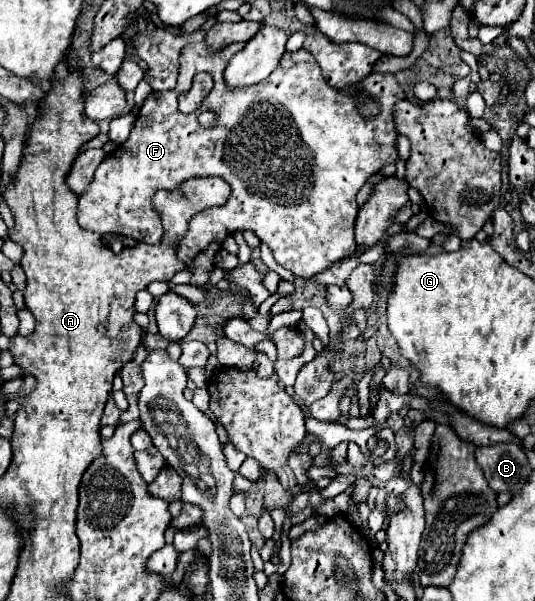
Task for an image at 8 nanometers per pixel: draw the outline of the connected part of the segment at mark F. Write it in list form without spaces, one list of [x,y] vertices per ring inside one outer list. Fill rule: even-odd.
[[[196,42],[184,46],[180,54],[180,76],[178,88],[170,92],[152,92],[134,122],[130,138],[120,144],[114,152],[110,152],[100,166],[96,168],[94,180],[88,186],[86,194],[80,198],[78,206],[78,222],[82,228],[104,234],[118,234],[134,238],[136,242],[158,244],[162,236],[160,216],[152,210],[152,194],[160,188],[178,190],[190,178],[204,176],[220,176],[232,186],[232,194],[224,206],[212,206],[208,210],[200,210],[190,220],[190,228],[178,246],[178,258],[186,262],[192,270],[190,284],[206,286],[208,272],[214,266],[214,256],[218,246],[236,230],[252,230],[258,238],[272,248],[274,260],[292,270],[300,278],[312,278],[336,262],[350,258],[354,250],[354,220],[358,214],[356,194],[358,190],[378,174],[386,164],[396,162],[396,128],[392,120],[392,106],[404,98],[404,90],[398,86],[392,74],[368,74],[362,80],[360,94],[364,98],[376,100],[380,104],[380,114],[376,118],[366,120],[356,108],[356,96],[352,92],[336,90],[324,82],[320,66],[312,58],[310,52],[300,48],[298,52],[284,52],[278,68],[270,74],[268,80],[248,86],[228,90],[224,84],[223,73],[230,58],[245,46],[243,42],[235,42],[224,46],[222,50],[210,48],[206,42]],[[198,72],[210,72],[214,78],[212,92],[202,100],[202,104],[192,114],[182,114],[178,110],[178,94],[190,90],[192,78]],[[204,110],[216,110],[218,122],[214,128],[202,128],[198,116]]]

